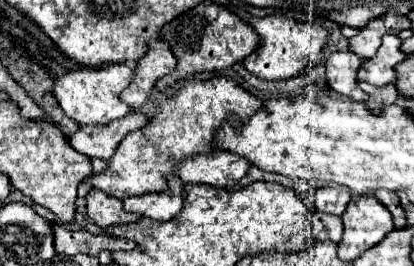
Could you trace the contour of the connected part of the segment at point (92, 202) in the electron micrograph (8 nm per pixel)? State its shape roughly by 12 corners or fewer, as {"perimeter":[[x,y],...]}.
{"perimeter":[[92,188],[86,196],[88,216],[100,226],[132,224],[138,214],[122,200]]}

